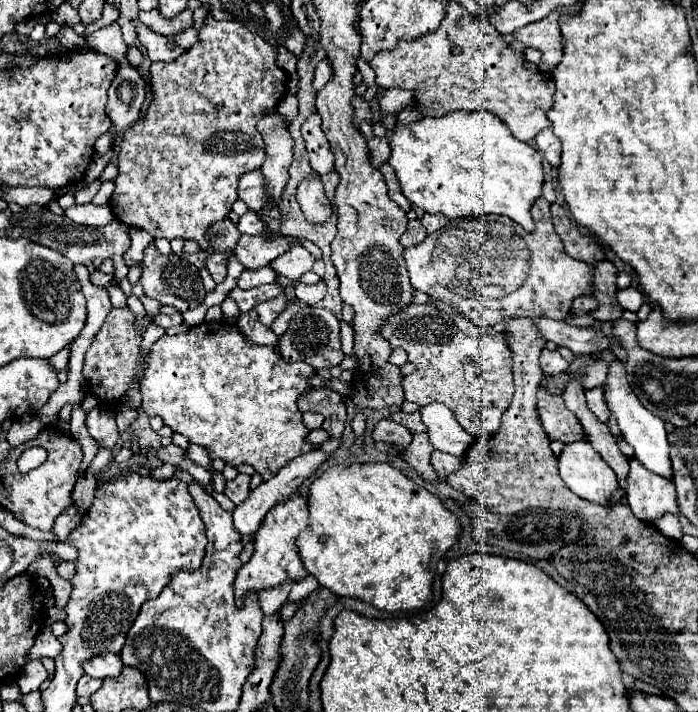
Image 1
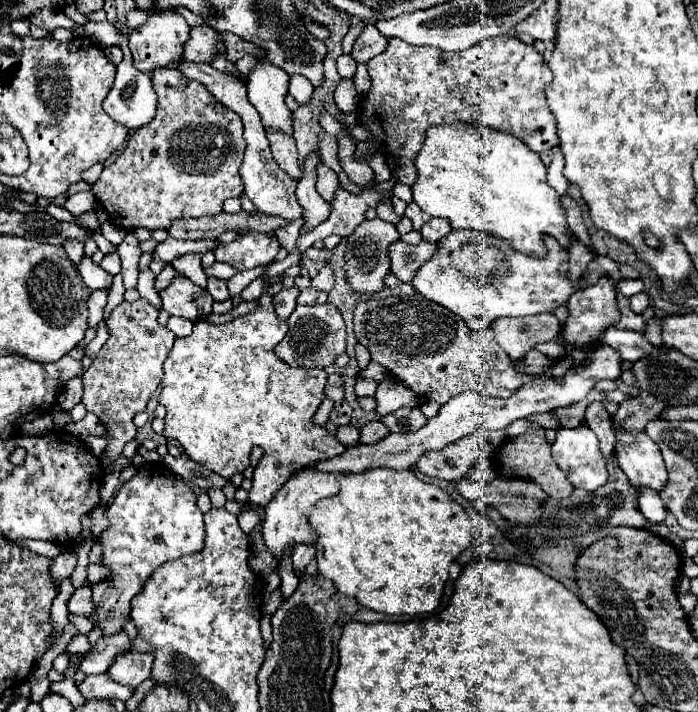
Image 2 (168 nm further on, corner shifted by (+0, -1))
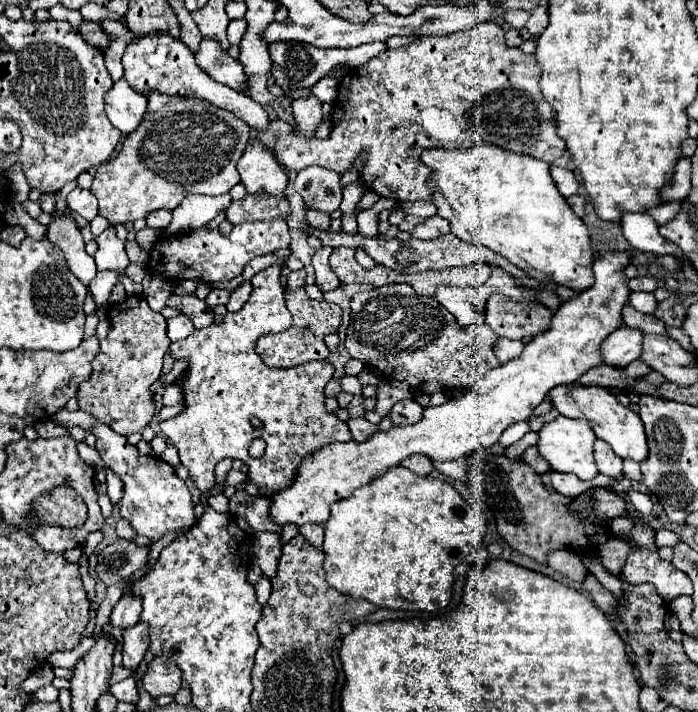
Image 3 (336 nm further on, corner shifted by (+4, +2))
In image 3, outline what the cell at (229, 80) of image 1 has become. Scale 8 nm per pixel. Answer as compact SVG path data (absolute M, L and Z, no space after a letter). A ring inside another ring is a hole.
M154 92L148 96L148 110L140 126L126 136L118 156L104 162L94 174L90 190L98 198L98 214L114 226L116 222L134 222L138 218L146 218L152 210L174 210L188 194L226 194L240 182L236 164L242 158L248 140L250 126L246 126L246 122L234 114L214 108L210 102Z

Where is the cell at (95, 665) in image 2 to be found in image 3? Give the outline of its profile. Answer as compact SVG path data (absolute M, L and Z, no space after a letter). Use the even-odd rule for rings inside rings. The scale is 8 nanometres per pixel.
M124 594L110 614L110 624L122 630L134 626L140 620L140 610L142 610L142 600L134 594Z

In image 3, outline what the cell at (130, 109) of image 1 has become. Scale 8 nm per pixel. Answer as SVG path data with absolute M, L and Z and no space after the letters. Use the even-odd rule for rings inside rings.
M122 78L116 82L110 92L106 94L106 114L114 128L118 128L122 134L130 134L138 128L140 120L144 118L148 98L128 86L128 82Z

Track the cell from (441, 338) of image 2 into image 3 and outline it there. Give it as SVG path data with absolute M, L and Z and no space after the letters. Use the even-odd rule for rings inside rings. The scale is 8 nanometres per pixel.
M386 284L382 288L374 288L368 292L360 292L352 298L352 320L346 330L346 350L352 358L362 360L366 366L380 370L382 376L404 380L414 390L434 394L448 388L470 388L478 378L482 378L488 370L498 368L500 362L494 356L494 338L492 328L482 322L474 326L458 326L454 316L440 306L430 296L420 296L408 284Z

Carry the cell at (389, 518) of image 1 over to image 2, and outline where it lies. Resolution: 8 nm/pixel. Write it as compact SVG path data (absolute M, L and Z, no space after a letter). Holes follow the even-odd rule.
M378 467L362 473L342 473L338 475L338 483L340 493L322 499L310 519L310 527L318 531L318 573L332 579L342 595L354 597L374 611L388 615L418 615L434 611L440 603L450 563L472 541L472 525L466 511L440 487L420 481L412 471Z

